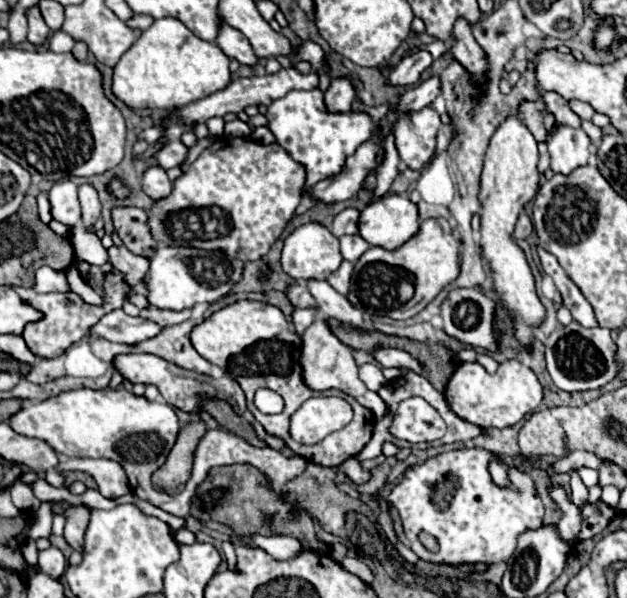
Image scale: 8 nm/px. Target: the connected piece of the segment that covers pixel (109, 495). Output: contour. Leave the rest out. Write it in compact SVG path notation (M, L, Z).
M60 457L56 471L86 471L98 483L98 491L106 499L118 499L130 493L126 473L122 471L120 463L108 459L74 459L74 457Z

